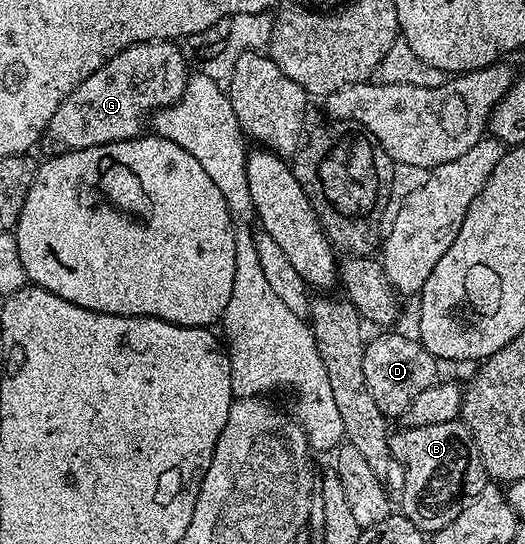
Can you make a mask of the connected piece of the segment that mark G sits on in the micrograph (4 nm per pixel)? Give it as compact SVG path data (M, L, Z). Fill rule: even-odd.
M152 39L149 43L136 43L123 49L123 53L104 63L95 73L91 73L91 77L87 77L87 81L79 84L63 101L63 105L55 109L55 117L51 117L49 128L41 136L40 146L46 147L46 152L61 155L65 151L78 151L95 145L136 139L143 131L141 122L149 114L150 118L162 107L169 107L172 103L176 103L185 91L185 83L189 80L191 71L190 68L185 68L186 52L180 47L181 52L177 47L180 46L168 39Z

